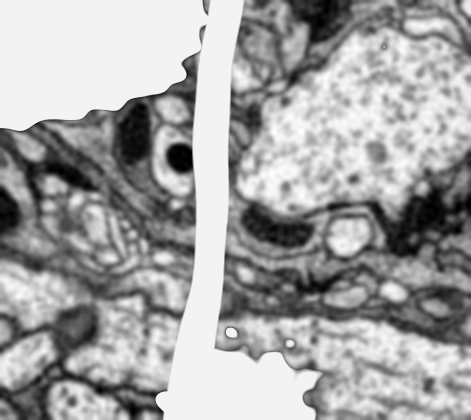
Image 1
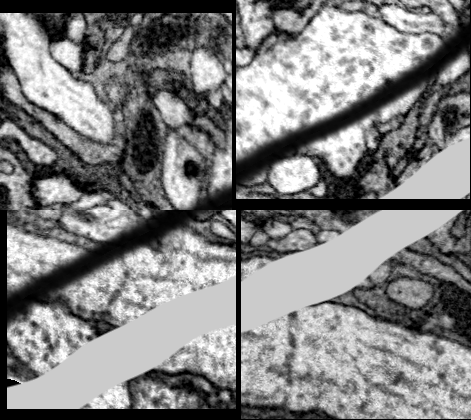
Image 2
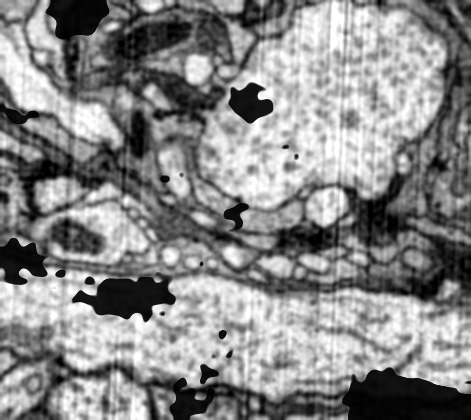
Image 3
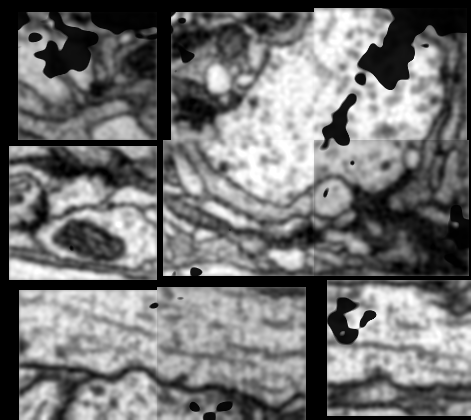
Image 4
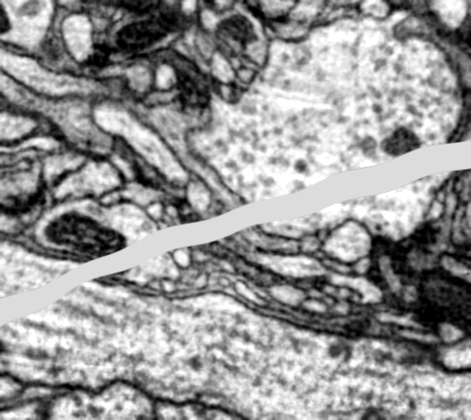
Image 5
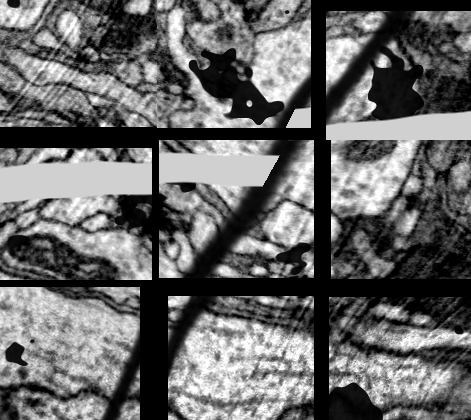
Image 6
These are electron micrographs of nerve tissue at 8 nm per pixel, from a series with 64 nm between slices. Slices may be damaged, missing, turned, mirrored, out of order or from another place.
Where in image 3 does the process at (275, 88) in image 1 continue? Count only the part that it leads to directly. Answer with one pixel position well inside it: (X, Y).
(226, 71)

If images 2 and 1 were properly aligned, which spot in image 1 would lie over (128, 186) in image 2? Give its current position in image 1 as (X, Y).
(118, 176)

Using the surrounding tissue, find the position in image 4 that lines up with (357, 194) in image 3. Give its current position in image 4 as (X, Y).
(362, 185)

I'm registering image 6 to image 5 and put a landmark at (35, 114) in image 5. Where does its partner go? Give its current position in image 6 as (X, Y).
(27, 91)

